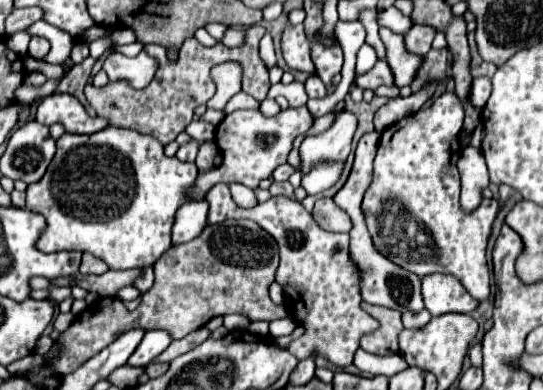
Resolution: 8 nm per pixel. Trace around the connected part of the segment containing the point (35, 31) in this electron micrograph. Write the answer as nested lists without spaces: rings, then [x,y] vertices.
[[[43,20],[31,24],[25,32],[29,36],[43,36],[43,38],[47,38],[51,42],[51,50],[49,50],[49,54],[45,58],[49,64],[63,64],[69,58],[71,48],[73,48],[73,38],[67,32],[51,26],[51,24],[43,22]]]

